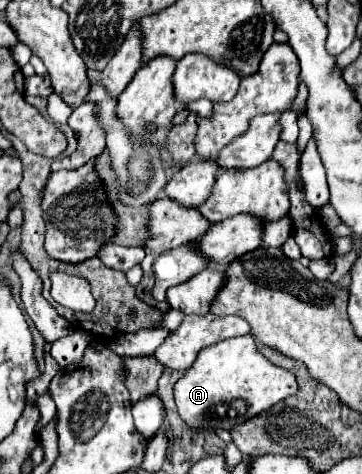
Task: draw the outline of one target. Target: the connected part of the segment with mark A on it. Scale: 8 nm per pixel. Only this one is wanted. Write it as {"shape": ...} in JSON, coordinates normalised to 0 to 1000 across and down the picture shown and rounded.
{"shape":[[[696,705],[652,709],[646,717],[613,717],[580,734],[564,734],[541,764],[481,810],[481,844],[508,890],[519,899],[586,907],[635,907],[674,886],[751,861],[773,844],[812,835],[812,827],[823,827],[818,793],[790,776],[746,768],[746,759],[724,751]]]}

